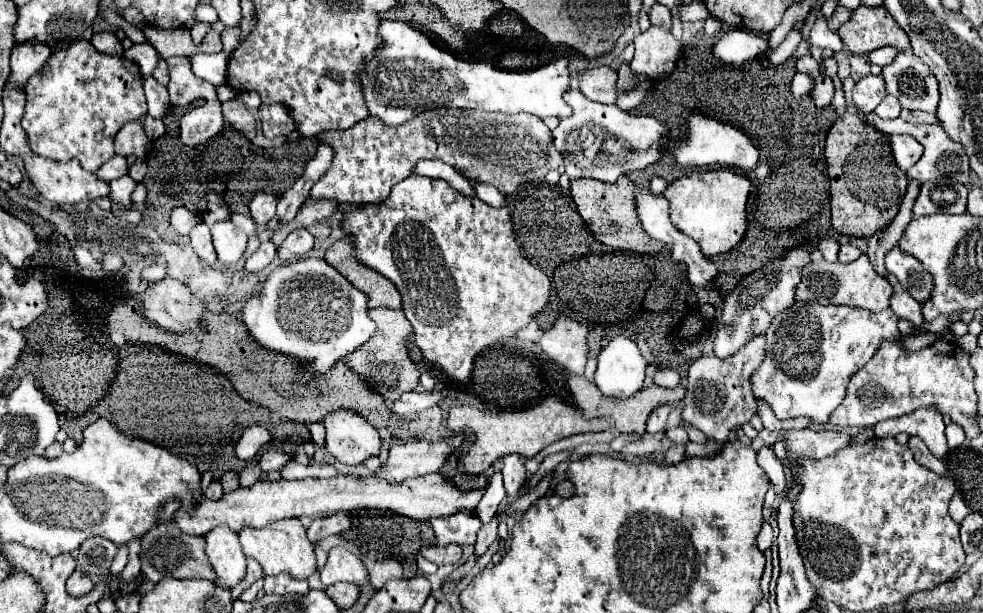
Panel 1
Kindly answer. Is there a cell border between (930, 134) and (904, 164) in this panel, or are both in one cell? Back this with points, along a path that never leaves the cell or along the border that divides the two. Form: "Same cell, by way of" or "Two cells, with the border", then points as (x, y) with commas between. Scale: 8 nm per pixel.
Two cells, with the border (890, 135), (900, 132), (901, 134), (915, 137), (916, 141), (923, 145), (922, 158), (906, 172)

